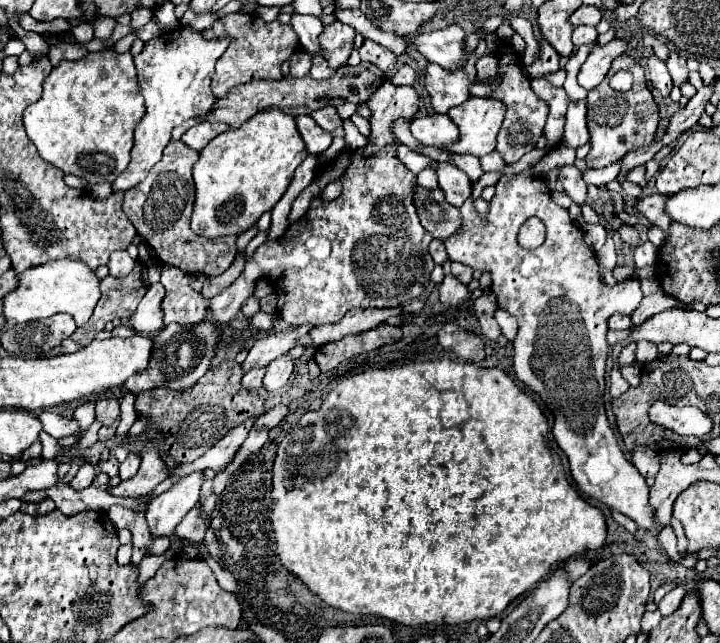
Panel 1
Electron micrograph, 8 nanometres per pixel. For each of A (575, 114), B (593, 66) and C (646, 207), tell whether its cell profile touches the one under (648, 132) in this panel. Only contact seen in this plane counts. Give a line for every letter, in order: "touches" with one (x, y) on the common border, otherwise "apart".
A: touches (586, 120)
B: touches (607, 71)
C: apart

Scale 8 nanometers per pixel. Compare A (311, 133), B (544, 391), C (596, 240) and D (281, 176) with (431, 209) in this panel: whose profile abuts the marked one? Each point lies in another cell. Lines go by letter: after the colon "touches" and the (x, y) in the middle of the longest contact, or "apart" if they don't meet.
A: apart
B: touches (461, 226)
C: apart
D: apart

